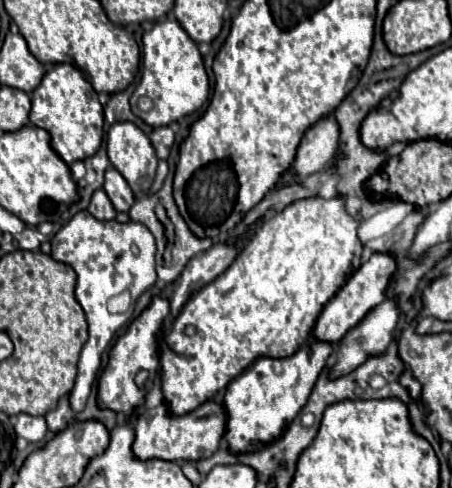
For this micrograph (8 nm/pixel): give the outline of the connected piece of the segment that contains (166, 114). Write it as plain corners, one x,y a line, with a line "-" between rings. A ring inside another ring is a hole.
164,17
144,33
141,70
142,79
130,97
130,105
132,111
152,127
168,125
188,113
194,113
208,100
210,83
202,55
198,51
198,45
190,39
190,35
176,19

